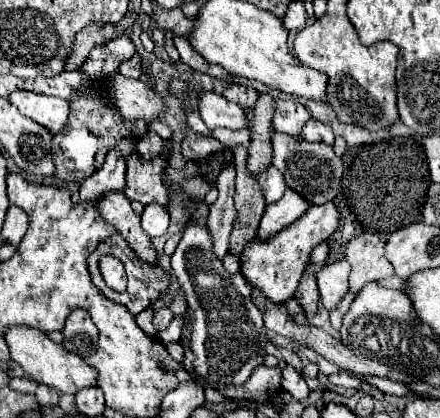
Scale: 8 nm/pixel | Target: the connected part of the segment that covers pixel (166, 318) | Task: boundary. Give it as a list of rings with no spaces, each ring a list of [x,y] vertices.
[[[165,306],[165,308],[161,308],[161,310],[155,314],[155,318],[153,318],[153,326],[155,326],[157,332],[163,332],[163,330],[169,326],[171,320],[173,320],[173,312]]]

